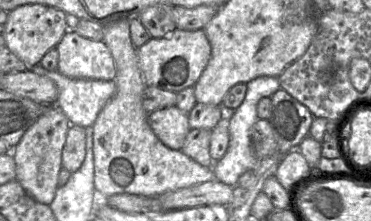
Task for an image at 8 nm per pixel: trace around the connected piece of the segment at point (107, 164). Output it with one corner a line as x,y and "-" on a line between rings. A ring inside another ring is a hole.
122,19
104,26
104,43
108,46
116,66
116,92
98,114
93,128
94,186
100,199
114,194
135,194
146,197
186,188
215,179
212,167
203,166
184,154
181,150
167,147
153,132
148,122
148,113
142,104
142,94
146,87
138,64
137,48
130,36
130,19

